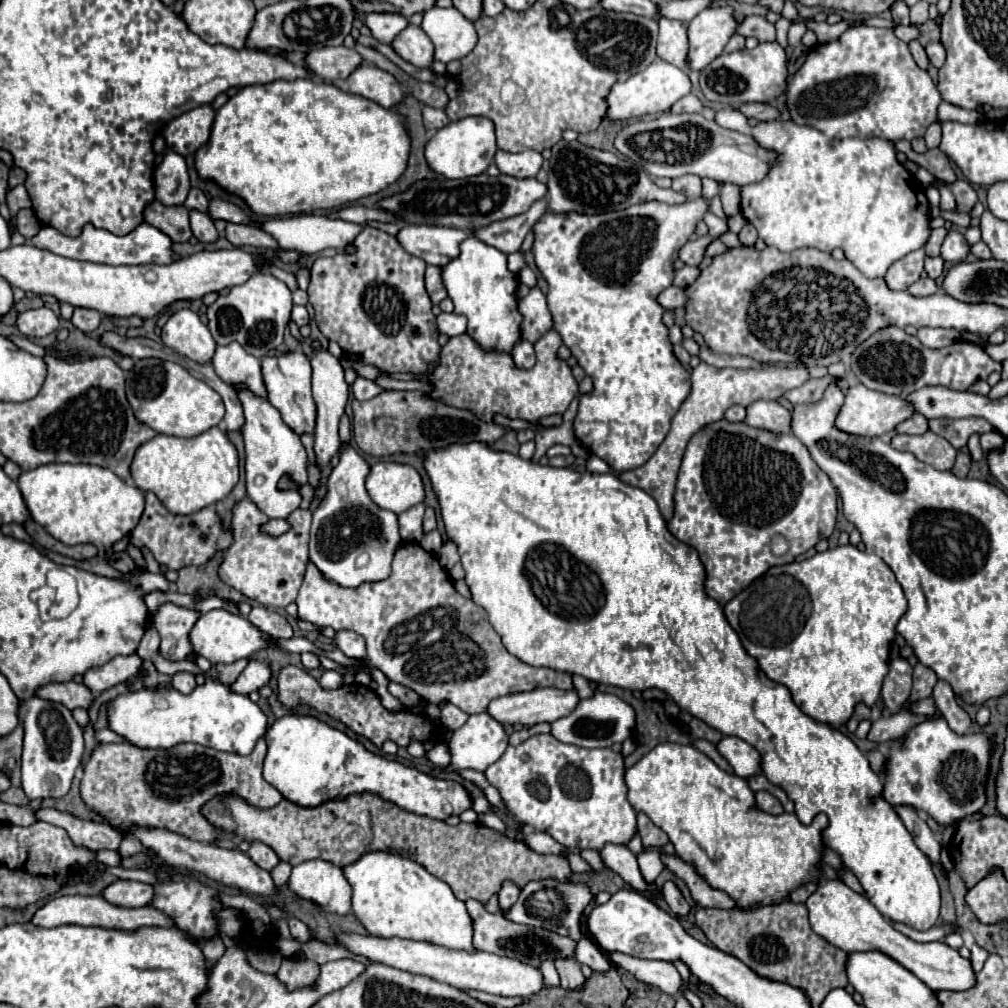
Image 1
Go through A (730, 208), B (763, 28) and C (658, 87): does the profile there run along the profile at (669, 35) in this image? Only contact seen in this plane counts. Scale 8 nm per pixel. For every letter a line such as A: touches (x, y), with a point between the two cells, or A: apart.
A: apart
B: apart
C: touches (672, 63)

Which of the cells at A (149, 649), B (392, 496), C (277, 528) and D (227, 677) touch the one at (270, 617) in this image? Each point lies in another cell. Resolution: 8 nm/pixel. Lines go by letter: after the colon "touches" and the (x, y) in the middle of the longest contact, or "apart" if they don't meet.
A: apart
B: apart
C: apart
D: apart

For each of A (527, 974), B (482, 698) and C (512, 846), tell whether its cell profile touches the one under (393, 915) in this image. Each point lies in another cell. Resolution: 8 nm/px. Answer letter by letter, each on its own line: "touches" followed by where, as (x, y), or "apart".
A: touches (422, 941)
B: apart
C: touches (416, 861)

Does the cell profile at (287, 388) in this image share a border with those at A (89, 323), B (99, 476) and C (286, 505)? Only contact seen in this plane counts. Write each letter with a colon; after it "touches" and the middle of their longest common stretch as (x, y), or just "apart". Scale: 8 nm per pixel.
A: apart
B: apart
C: touches (281, 417)

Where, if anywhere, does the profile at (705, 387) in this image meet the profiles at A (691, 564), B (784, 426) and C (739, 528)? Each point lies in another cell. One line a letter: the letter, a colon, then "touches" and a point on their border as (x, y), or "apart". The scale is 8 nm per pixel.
A: touches (646, 493)
B: touches (761, 399)
C: touches (681, 461)

